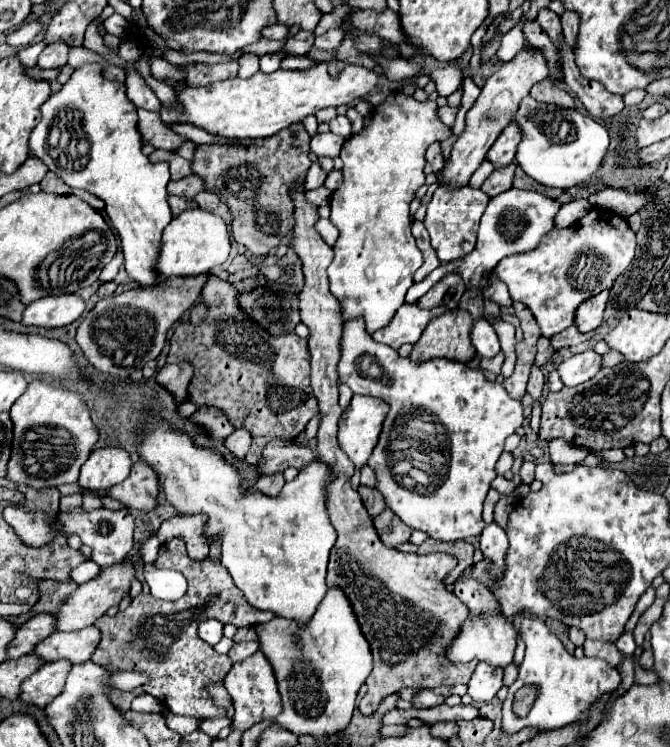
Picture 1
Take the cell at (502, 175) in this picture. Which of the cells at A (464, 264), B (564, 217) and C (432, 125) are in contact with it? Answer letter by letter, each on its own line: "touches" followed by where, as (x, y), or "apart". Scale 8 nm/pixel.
A: touches (501, 192)
B: apart
C: apart

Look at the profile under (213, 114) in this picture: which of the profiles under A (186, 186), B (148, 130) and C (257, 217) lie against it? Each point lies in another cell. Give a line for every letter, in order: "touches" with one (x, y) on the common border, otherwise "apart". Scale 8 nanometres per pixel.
A: apart
B: touches (162, 121)
C: touches (277, 132)

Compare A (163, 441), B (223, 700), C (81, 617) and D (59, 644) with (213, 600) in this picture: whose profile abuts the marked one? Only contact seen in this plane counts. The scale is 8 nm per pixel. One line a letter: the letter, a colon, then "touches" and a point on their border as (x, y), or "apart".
A: touches (240, 591)
B: touches (214, 699)
C: touches (97, 618)
D: touches (99, 640)

